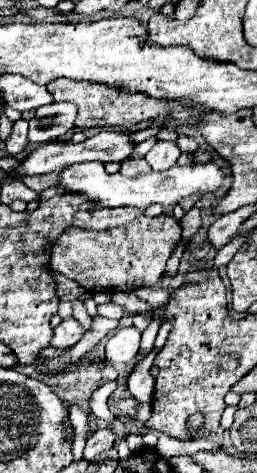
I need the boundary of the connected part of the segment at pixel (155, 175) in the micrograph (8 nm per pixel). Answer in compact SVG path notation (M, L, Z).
M81 162L69 166L61 174L59 186L69 188L77 194L89 196L97 204L105 204L107 208L117 208L121 204L129 204L131 208L147 208L151 204L165 204L165 206L175 206L181 200L189 196L205 196L215 192L223 184L225 172L221 170L219 164L215 162L191 162L187 166L173 166L165 172L149 172L143 176L127 178L123 174L109 174L101 162Z

